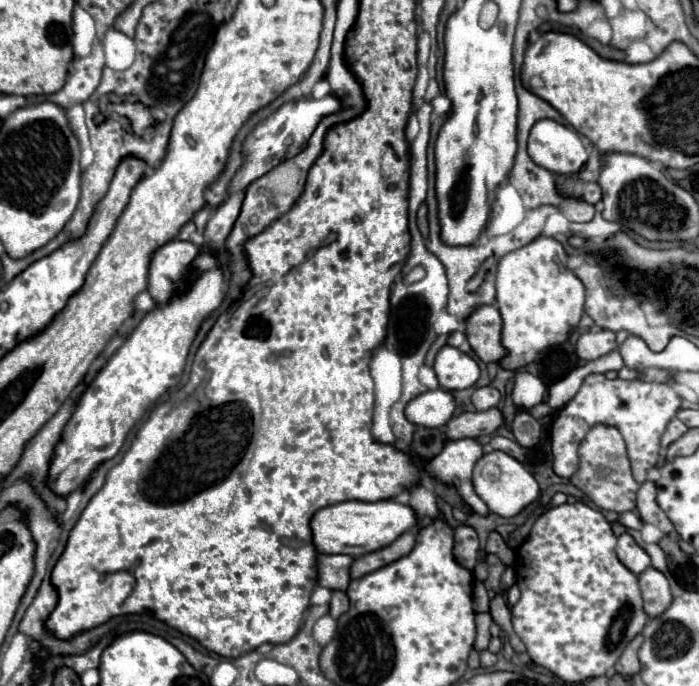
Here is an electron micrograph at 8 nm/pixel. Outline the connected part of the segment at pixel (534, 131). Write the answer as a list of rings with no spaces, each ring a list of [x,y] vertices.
[[[543,118],[531,128],[527,150],[537,166],[553,174],[575,176],[589,162],[581,134],[551,118]]]

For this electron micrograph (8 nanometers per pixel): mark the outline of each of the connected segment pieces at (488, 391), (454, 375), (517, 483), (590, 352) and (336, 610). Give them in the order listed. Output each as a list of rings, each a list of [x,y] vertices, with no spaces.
[[[483,386],[483,388],[477,388],[471,396],[471,402],[477,410],[489,410],[493,406],[499,404],[499,390],[493,388],[493,386]]]
[[[443,346],[437,352],[433,370],[437,374],[439,386],[445,390],[451,390],[451,392],[471,388],[479,378],[477,362],[469,354],[457,350],[453,346]]]
[[[491,452],[485,454],[473,470],[473,486],[475,492],[479,494],[479,498],[487,504],[487,508],[503,518],[511,518],[517,516],[525,506],[529,506],[531,502],[535,502],[539,498],[539,484],[533,478],[533,474],[521,464],[517,462],[513,456],[505,454],[505,452]]]
[[[599,330],[599,332],[581,334],[575,352],[581,360],[597,360],[599,356],[605,356],[615,348],[617,348],[615,334],[611,330]]]
[[[333,592],[331,602],[329,602],[329,614],[333,618],[339,618],[343,612],[347,612],[347,608],[349,608],[349,600],[347,600],[345,592]]]

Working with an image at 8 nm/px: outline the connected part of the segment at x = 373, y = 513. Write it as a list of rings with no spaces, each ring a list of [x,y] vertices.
[[[347,500],[315,512],[309,526],[313,532],[315,550],[319,554],[363,556],[383,546],[389,546],[401,532],[413,528],[415,522],[417,522],[415,512],[405,504],[397,504],[391,500],[379,500],[379,502]]]

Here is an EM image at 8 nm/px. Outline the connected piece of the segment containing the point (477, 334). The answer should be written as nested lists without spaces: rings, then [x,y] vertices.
[[[479,306],[467,316],[465,336],[483,362],[497,362],[505,350],[499,342],[501,314],[495,306]]]

